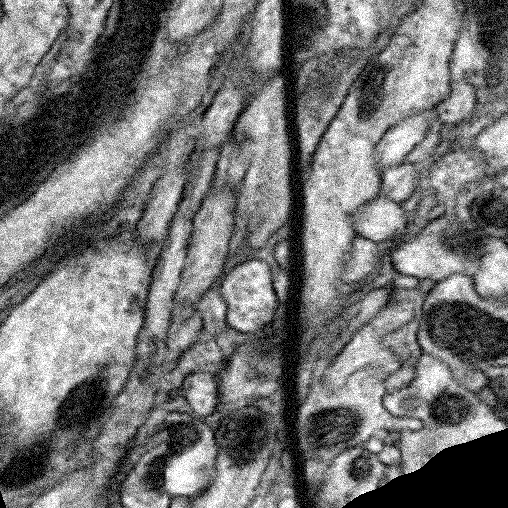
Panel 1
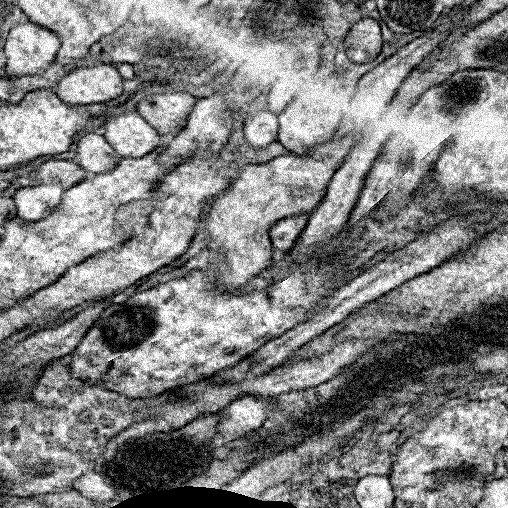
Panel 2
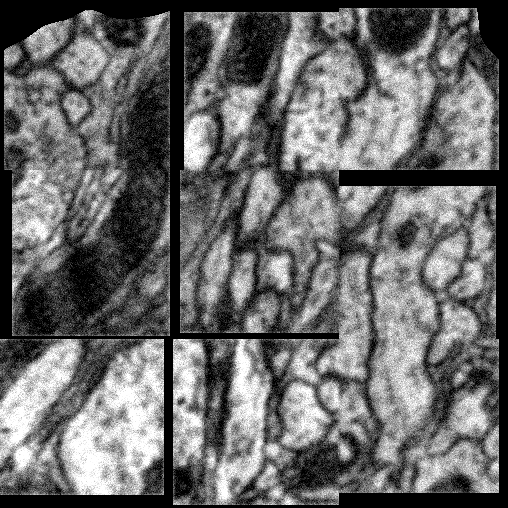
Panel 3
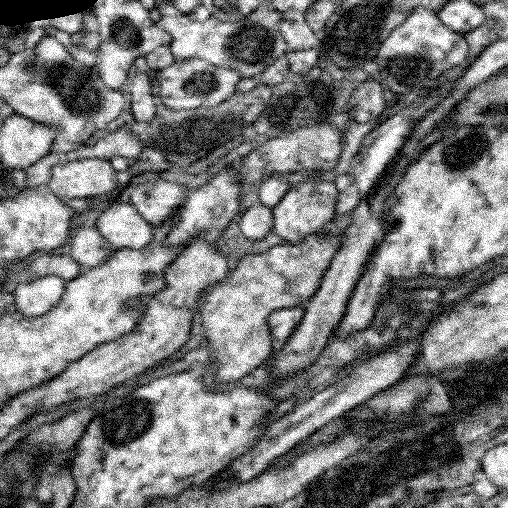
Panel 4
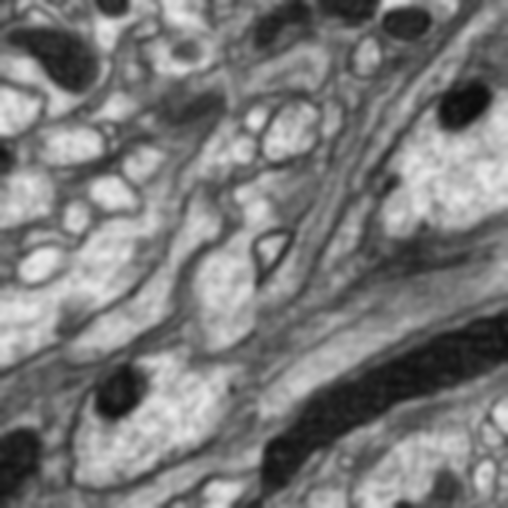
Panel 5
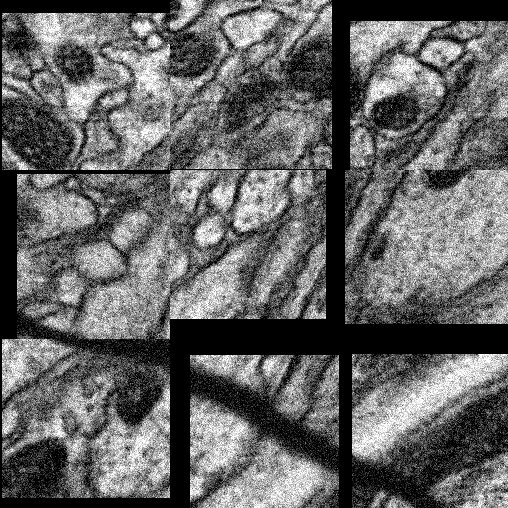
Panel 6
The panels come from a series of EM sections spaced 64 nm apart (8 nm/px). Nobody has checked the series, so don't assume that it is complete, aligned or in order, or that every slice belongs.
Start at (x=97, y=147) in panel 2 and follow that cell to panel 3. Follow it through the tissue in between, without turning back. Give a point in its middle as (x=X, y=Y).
(x=467, y=285)

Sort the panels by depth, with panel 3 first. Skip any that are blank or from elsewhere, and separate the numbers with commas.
3, 1, 6, 5, 4, 2

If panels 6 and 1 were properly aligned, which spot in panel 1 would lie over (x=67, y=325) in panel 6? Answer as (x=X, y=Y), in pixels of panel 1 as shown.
(x=390, y=148)

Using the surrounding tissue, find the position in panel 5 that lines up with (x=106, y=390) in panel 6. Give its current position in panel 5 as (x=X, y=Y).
(x=86, y=387)

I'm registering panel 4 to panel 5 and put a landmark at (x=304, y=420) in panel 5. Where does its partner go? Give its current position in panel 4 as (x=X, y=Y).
(x=310, y=498)

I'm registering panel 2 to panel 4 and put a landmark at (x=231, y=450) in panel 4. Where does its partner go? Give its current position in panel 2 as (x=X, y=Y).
(x=266, y=331)

